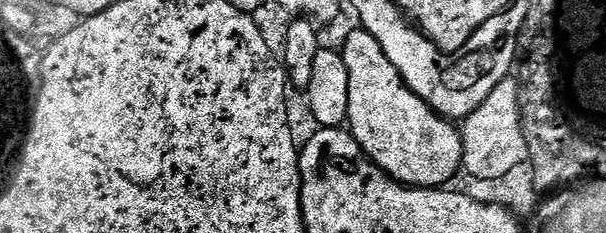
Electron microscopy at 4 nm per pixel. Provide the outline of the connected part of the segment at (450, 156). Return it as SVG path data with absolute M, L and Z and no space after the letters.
M355 28L340 46L344 64L348 64L348 129L360 148L385 174L396 182L415 188L442 188L457 176L462 164L462 131L451 119L437 114L425 100L410 91L402 73L384 56L384 48L367 30Z

